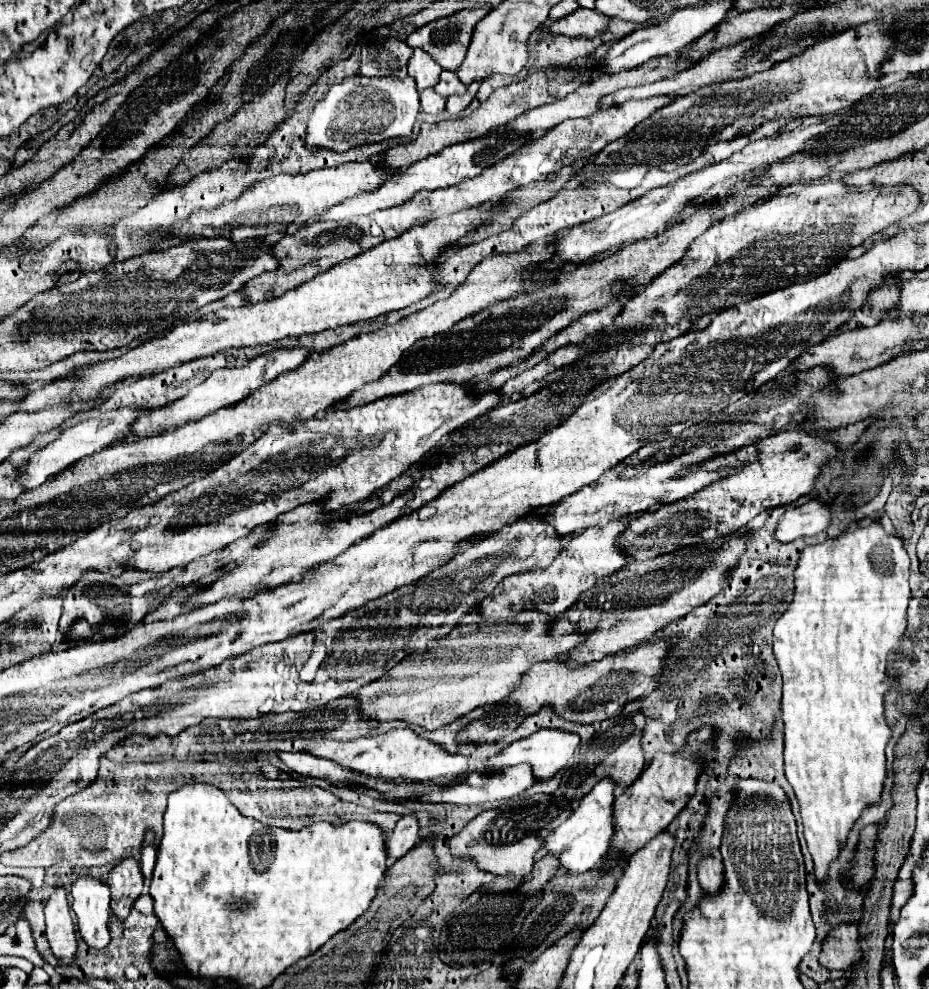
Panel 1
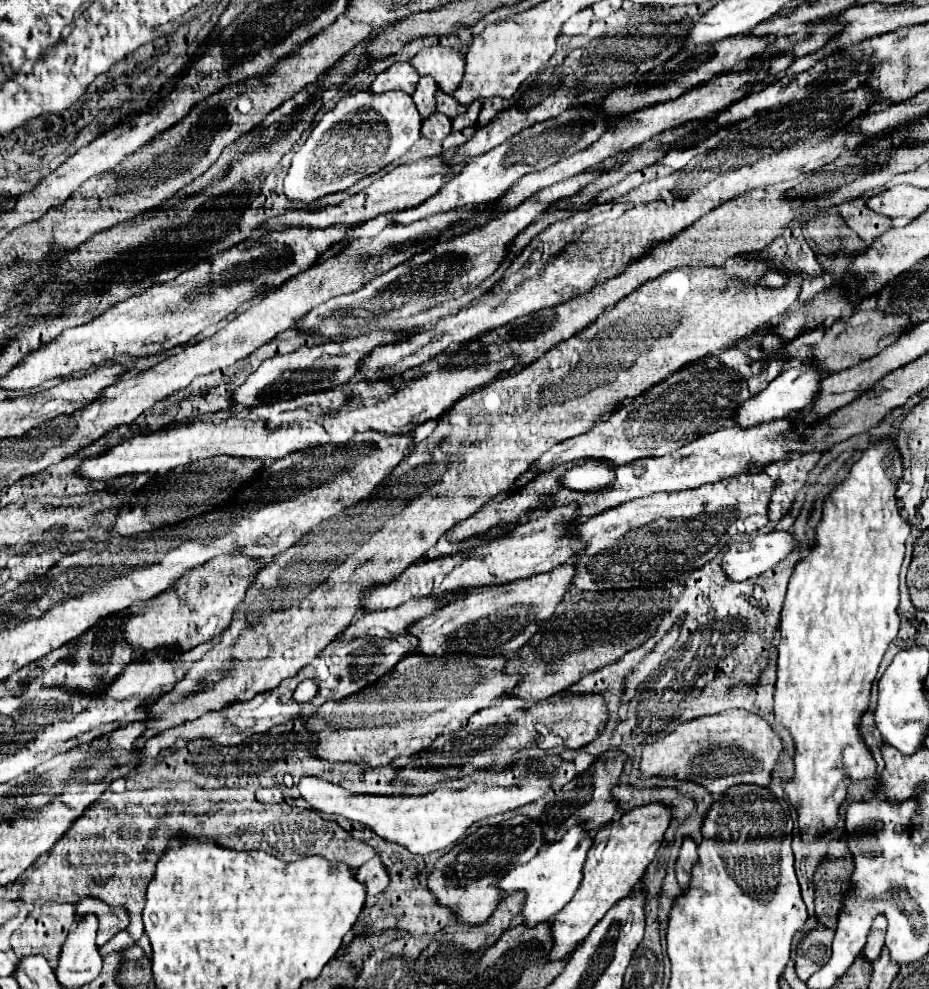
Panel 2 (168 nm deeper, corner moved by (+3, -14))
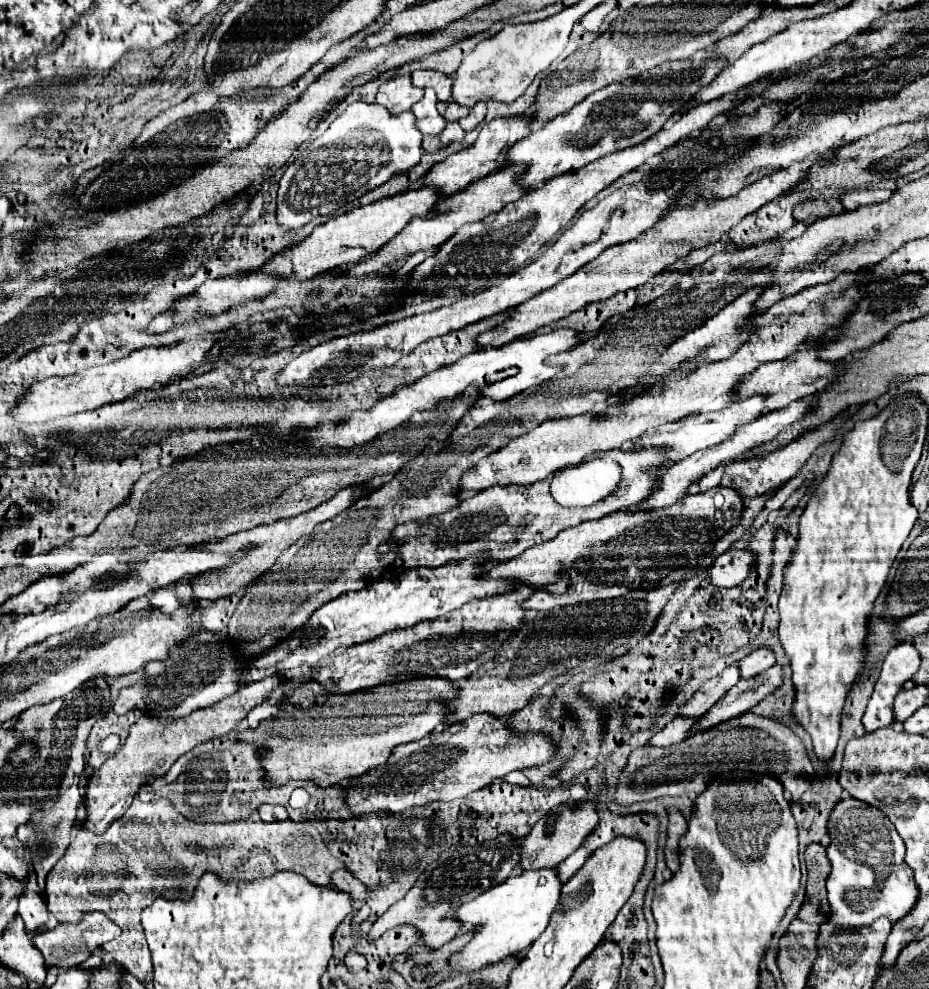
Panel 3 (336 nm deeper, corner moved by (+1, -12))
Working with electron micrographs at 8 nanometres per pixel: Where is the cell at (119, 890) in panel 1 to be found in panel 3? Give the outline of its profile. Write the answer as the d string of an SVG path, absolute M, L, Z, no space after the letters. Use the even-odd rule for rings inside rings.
M86 912L82 914L82 920L78 924L72 924L72 926L64 926L64 924L58 924L56 928L52 930L46 930L46 932L40 932L34 936L32 944L42 952L44 956L44 962L46 966L58 966L58 968L68 968L70 964L76 966L76 964L82 964L96 948L100 948L104 942L108 940L114 940L120 936L120 928L104 914L100 912Z

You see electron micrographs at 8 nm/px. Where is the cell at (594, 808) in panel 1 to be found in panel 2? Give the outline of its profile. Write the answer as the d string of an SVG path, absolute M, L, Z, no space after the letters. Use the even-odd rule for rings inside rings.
M572 828L560 842L546 844L538 850L538 854L524 866L516 866L510 870L500 882L498 888L508 894L510 890L522 890L526 894L520 910L520 924L526 928L534 928L550 918L554 918L566 902L574 896L574 890L578 888L578 882L582 880L582 862L592 846L592 838L582 828Z

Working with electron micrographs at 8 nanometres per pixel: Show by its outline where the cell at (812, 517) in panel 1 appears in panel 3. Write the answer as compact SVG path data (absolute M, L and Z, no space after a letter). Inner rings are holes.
M730 548L716 558L710 570L710 582L716 586L738 586L756 570L756 554L746 548Z

